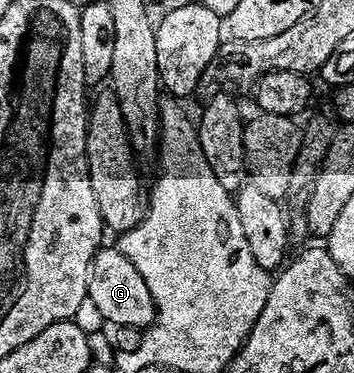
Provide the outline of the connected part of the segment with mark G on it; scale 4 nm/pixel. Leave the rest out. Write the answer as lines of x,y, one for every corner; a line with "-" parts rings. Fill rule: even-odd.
113,244
102,245
91,260
87,280
87,302
90,307
93,305
97,309
99,317
113,322
114,327
130,326
144,331
153,325
157,316
153,297
143,276
139,276
139,268
135,268
135,264
131,264
131,260
127,260
127,256
123,256

